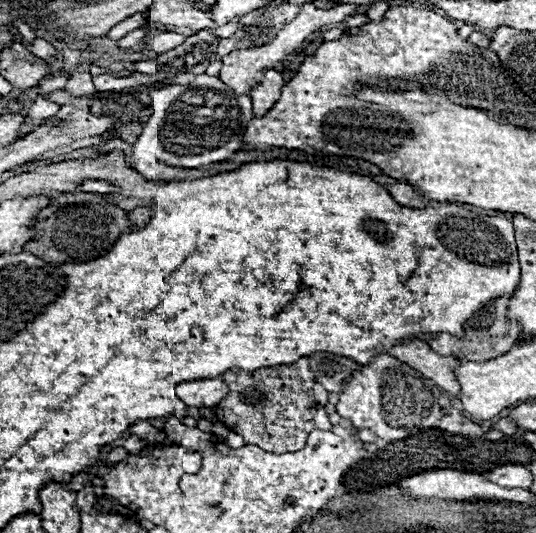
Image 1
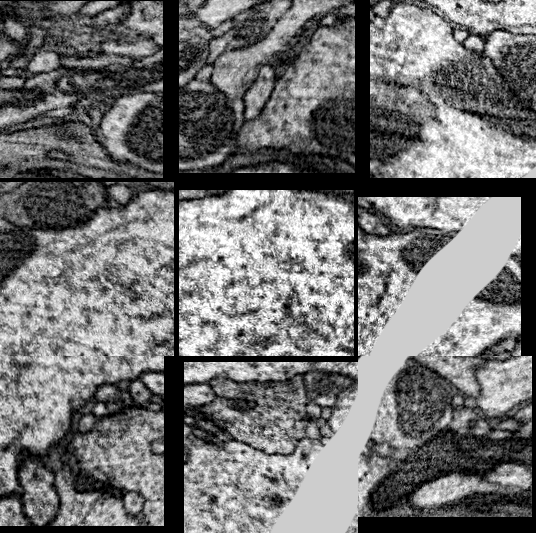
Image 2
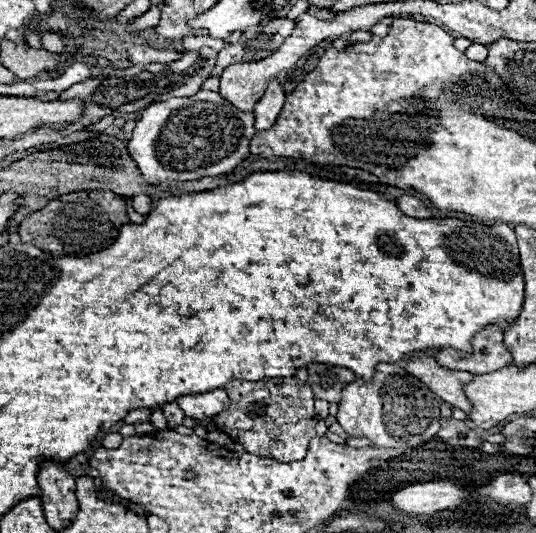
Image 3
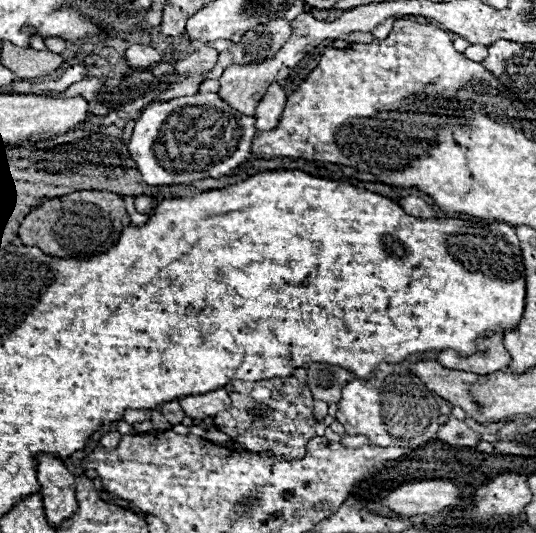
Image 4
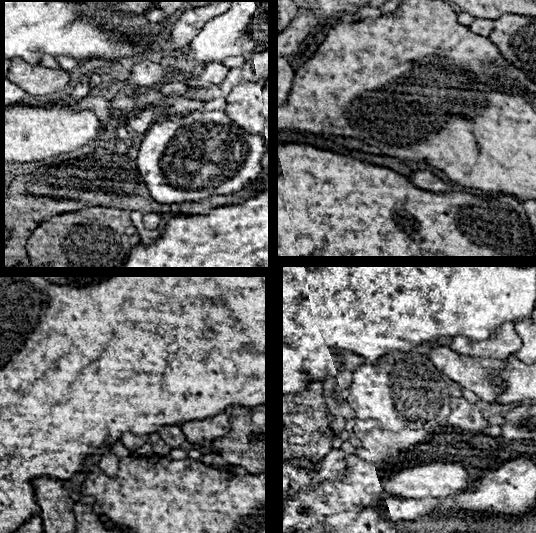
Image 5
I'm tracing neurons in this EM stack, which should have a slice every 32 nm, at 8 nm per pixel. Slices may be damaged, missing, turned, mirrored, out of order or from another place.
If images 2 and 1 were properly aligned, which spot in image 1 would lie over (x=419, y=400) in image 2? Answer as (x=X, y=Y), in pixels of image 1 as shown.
(x=404, y=395)

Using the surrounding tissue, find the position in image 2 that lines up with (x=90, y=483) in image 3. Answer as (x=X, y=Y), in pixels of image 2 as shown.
(x=69, y=474)

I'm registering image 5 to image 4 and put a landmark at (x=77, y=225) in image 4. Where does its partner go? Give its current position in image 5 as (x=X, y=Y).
(x=85, y=241)

